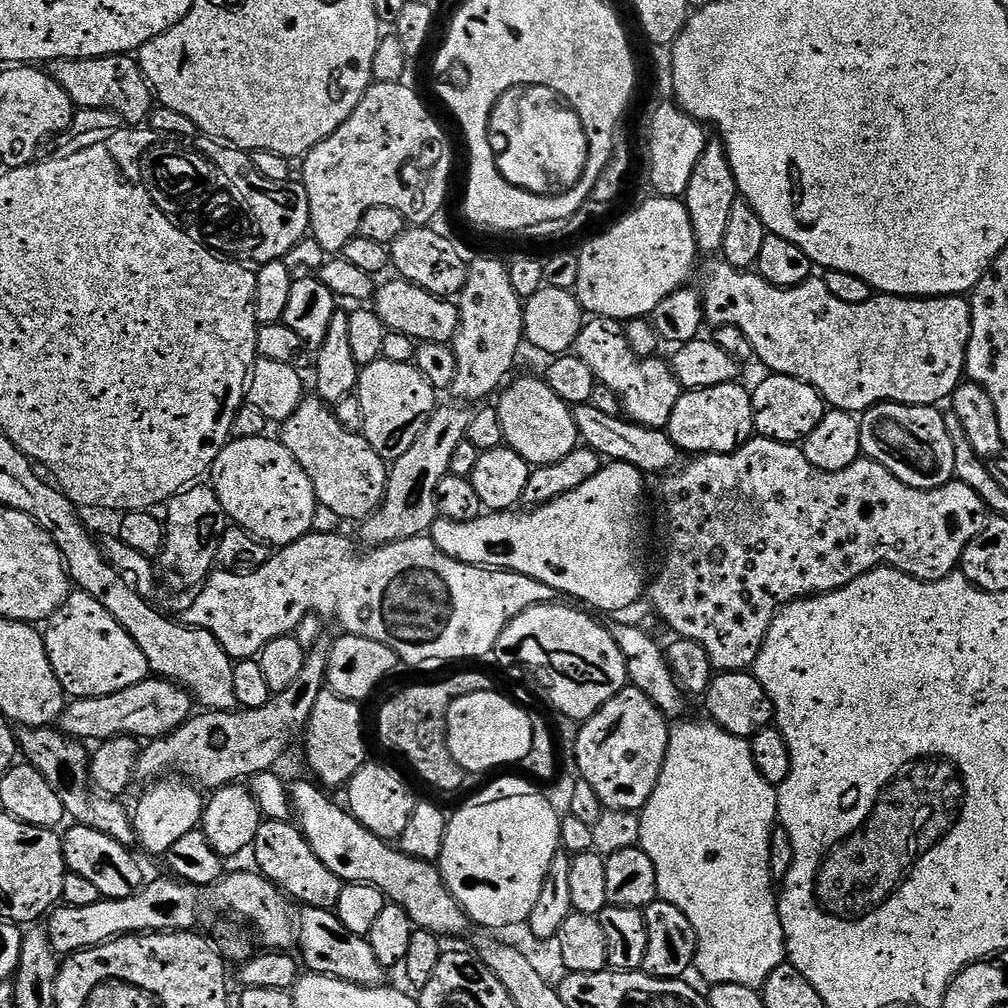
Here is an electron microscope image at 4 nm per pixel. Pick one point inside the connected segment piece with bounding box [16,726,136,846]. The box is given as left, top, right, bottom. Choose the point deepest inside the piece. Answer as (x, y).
(62, 760)

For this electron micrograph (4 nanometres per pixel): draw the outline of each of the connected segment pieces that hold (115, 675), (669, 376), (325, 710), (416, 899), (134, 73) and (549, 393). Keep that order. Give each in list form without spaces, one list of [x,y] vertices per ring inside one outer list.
[[[79,590],[69,591],[64,605],[48,617],[46,627],[48,629],[43,629],[42,632],[46,654],[50,658],[50,666],[54,666],[54,674],[58,682],[69,697],[77,700],[102,698],[110,694],[118,694],[130,686],[149,679],[150,669],[146,662],[146,654],[138,650],[138,642],[134,642],[134,638],[130,638],[130,634],[122,630],[122,626],[110,614],[110,610],[106,610],[106,606],[98,602],[98,598],[90,598],[90,594]]]
[[[592,316],[585,323],[584,329],[576,339],[574,355],[582,358],[582,362],[586,362],[590,370],[594,370],[599,383],[614,390],[623,415],[632,423],[647,428],[667,429],[670,414],[674,414],[674,406],[678,406],[678,398],[682,391],[678,378],[672,373],[672,365],[667,359],[644,360],[638,354],[634,354],[617,321],[605,316]]]
[[[331,690],[318,694],[318,702],[314,702],[312,717],[309,718],[306,731],[303,733],[305,734],[304,752],[308,755],[308,768],[313,772],[311,775],[325,789],[343,789],[366,763],[364,716],[360,713],[360,708],[361,705],[357,701],[342,698],[337,692]]]
[[[311,779],[308,780],[291,781],[292,811],[306,842],[310,842],[310,850],[314,850],[314,854],[318,854],[318,858],[322,858],[326,870],[330,870],[344,884],[374,886],[379,892],[384,893],[391,903],[402,906],[406,910],[406,914],[410,914],[412,923],[417,929],[433,932],[435,936],[447,938],[447,936],[460,936],[467,928],[470,928],[468,915],[460,907],[460,903],[450,894],[450,890],[444,884],[439,867],[435,863],[410,858],[405,852],[401,852],[399,847],[370,834],[370,830],[366,830],[366,826],[362,826],[362,822],[358,822],[343,803],[335,804],[328,797],[331,795],[323,787],[317,786]]]
[[[132,54],[122,56],[99,56],[93,60],[54,60],[46,71],[77,109],[104,108],[113,112],[121,121],[132,126],[140,126],[148,119],[154,107],[154,93],[144,69],[137,57]]]
[[[539,375],[513,379],[499,393],[498,411],[502,418],[504,444],[524,459],[530,466],[541,468],[554,462],[562,462],[581,443],[574,411]]]

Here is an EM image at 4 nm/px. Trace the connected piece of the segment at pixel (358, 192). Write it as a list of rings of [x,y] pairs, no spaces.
[[[404,82],[373,83],[350,118],[303,157],[302,183],[306,198],[310,198],[310,236],[317,240],[325,254],[343,253],[346,242],[360,234],[362,214],[374,210],[374,206],[394,206],[409,225],[428,226],[448,196],[448,179],[452,176],[452,148],[448,145],[448,136],[424,105],[423,98],[406,85]]]

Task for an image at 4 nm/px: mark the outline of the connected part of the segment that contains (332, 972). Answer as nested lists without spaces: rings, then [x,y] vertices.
[[[301,907],[298,912],[298,949],[302,964],[308,972],[323,976],[333,976],[351,984],[361,984],[364,988],[374,988],[385,983],[386,969],[378,962],[374,950],[370,950],[367,938],[350,934],[346,926],[327,908]]]

